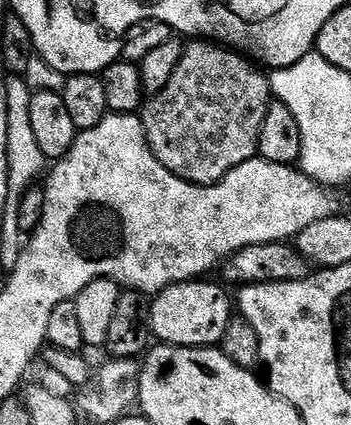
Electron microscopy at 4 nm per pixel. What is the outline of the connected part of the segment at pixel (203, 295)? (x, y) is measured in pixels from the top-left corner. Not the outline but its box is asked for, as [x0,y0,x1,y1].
[150,278,232,347]

